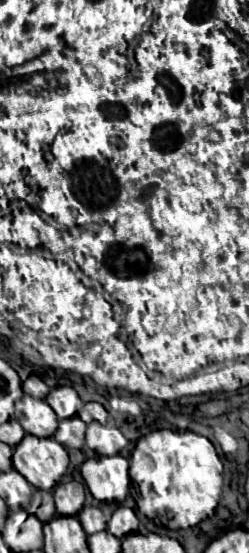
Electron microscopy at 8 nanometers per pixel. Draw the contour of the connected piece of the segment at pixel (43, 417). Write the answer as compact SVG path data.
M24 395L16 403L16 421L34 437L52 437L58 427L52 407L44 399L32 399L30 395Z

